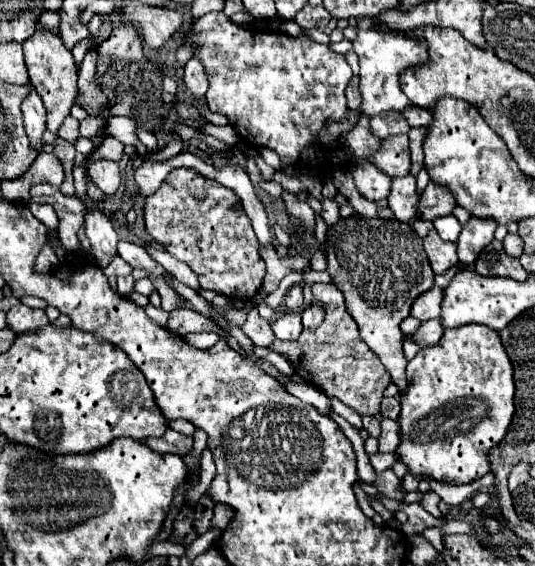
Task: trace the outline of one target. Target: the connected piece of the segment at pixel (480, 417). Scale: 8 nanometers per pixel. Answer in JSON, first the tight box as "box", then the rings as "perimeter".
{"box":[396,325,514,485],"perimeter":[[[462,325],[446,329],[438,345],[422,347],[408,369],[408,391],[402,395],[400,425],[402,443],[396,451],[398,461],[406,463],[412,475],[428,475],[444,483],[464,485],[490,471],[488,451],[506,435],[514,415],[514,369],[502,347],[498,331],[486,325]]]}

